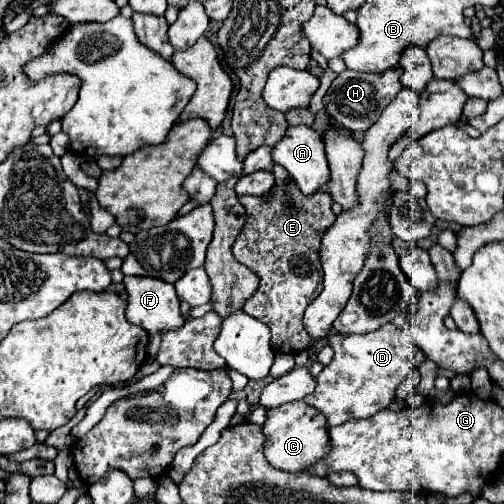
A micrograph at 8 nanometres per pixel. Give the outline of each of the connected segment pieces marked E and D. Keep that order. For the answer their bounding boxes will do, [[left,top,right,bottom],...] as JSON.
[[234,177,334,353],[304,323,424,427]]

